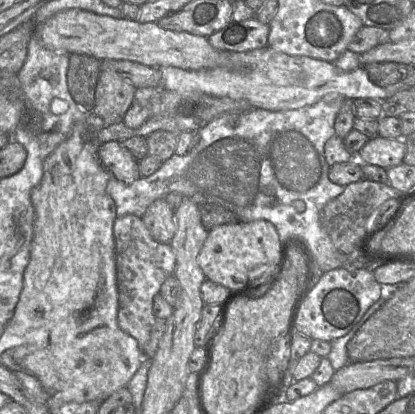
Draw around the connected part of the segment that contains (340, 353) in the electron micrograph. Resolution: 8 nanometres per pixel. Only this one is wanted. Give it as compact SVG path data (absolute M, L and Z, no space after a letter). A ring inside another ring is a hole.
M382 285L382 295L378 301L369 307L363 317L352 327L352 329L344 336L332 340L331 350L327 358L331 362L332 367L336 370L349 363L347 355L347 343L359 331L362 325L388 300L389 293L397 286Z

